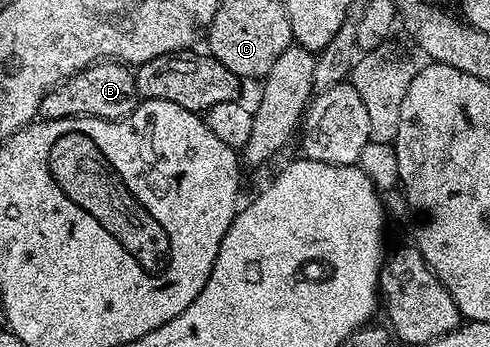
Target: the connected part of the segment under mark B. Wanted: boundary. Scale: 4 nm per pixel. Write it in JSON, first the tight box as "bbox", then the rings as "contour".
{"bbox":[39,60,137,120],"contour":[[[101,60],[79,70],[67,82],[48,93],[40,105],[39,117],[44,120],[73,116],[119,120],[127,118],[137,105],[135,73],[123,62]]]}

